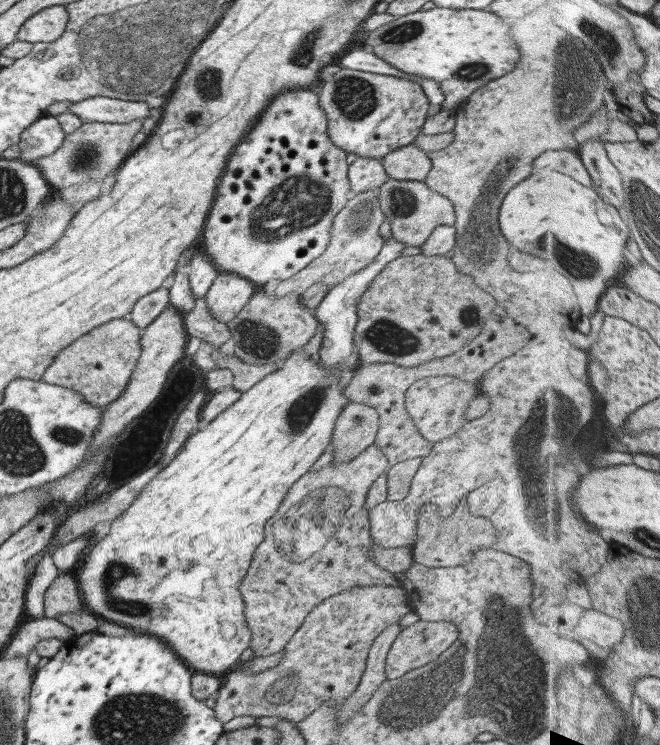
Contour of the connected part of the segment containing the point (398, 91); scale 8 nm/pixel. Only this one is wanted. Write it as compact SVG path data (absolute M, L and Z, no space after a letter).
M343 67L332 76L326 76L326 80L320 81L317 92L320 106L327 117L327 135L338 148L347 153L352 152L364 158L383 159L390 151L413 143L415 138L422 134L431 106L419 82Z

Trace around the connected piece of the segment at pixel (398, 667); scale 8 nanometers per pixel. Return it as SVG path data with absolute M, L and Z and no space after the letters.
M420 619L418 622L412 623L400 631L387 652L386 678L394 680L406 675L411 670L424 668L426 664L434 664L458 637L458 626L451 622L428 622Z

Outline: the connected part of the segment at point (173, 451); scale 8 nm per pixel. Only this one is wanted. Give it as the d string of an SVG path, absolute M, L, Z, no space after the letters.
M205 390L194 394L194 397L184 407L184 410L178 415L173 424L169 441L167 442L163 458L166 462L172 461L173 458L181 452L185 442L196 432L196 424L201 417L201 410L206 400Z

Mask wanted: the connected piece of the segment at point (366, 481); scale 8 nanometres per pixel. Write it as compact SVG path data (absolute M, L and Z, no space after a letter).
M375 444L368 446L364 453L342 465L334 465L334 458L330 463L330 458L322 454L322 458L314 462L314 470L309 470L290 487L282 504L274 513L274 520L265 522L263 541L254 551L247 575L240 585L247 627L251 630L249 647L252 648L255 658L284 650L311 610L326 601L326 598L346 592L355 586L403 586L403 573L390 572L378 566L367 554L369 548L376 544L369 533L369 513L364 507L366 496L372 483L389 467L382 449Z

